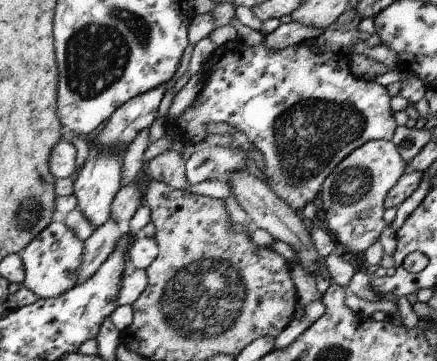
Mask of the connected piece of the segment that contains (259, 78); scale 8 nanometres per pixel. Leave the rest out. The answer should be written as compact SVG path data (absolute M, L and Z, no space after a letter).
M235 40L227 47L218 47L213 55L217 56L217 63L206 72L202 92L179 120L174 124L170 121L167 127L167 134L174 129L177 135L173 138L181 142L173 148L186 157L187 148L191 145L189 140L193 139L200 147L203 146L200 137L207 135L205 124L227 122L246 134L249 142L261 152L266 183L291 210L301 210L309 202L318 201L323 181L350 152L370 140L391 141L393 138L397 123L389 105L391 97L387 87L375 81L364 82L355 78L350 72L348 52L345 50L320 53L301 42L281 51L271 51L265 48L264 42L256 47L247 47Z

